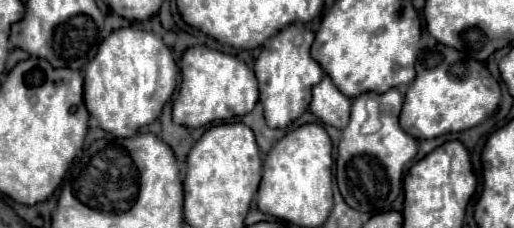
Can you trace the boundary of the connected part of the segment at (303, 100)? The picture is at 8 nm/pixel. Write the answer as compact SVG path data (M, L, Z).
M288 25L274 37L264 43L260 57L256 59L254 73L260 85L260 103L264 107L266 123L270 127L288 127L294 119L298 119L310 103L312 87L322 79L324 71L318 61L312 59L310 47L314 41L314 33L302 29L298 25Z

